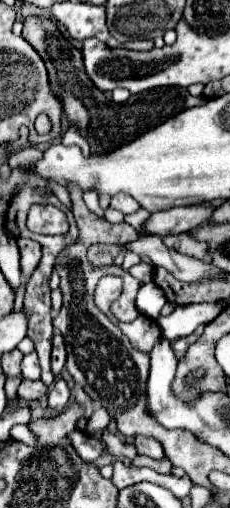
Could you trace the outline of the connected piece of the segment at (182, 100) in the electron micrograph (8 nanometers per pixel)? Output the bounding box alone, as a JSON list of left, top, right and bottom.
[23,18,205,154]

